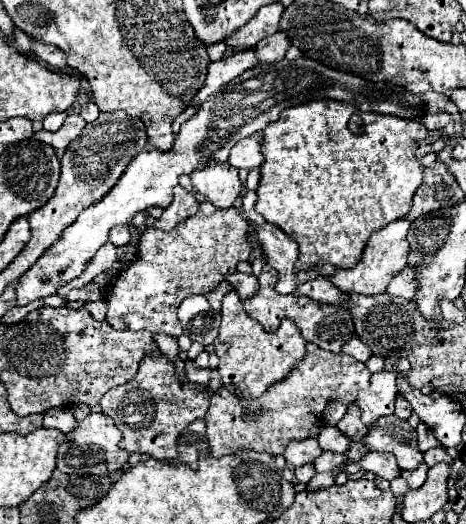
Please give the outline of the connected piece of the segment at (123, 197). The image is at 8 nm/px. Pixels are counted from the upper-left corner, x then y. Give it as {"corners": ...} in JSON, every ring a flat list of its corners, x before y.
{"corners":[[299,57,295,61,277,61,267,65,257,65,237,77,237,81,231,81,225,85,225,89,219,89,209,97,201,109,181,125,179,135,175,139,175,147,169,153,161,153,157,149,145,149,139,153,131,163,129,169,123,173,121,181,105,195,105,201,99,201,97,205,89,205,73,225,61,233,55,245,41,255,41,261,21,277,17,283,17,305,29,305,35,299,55,295,57,289,65,283,69,283,75,277,81,277,93,255,109,243,109,231,117,225,127,225,135,213,147,211,151,207,169,207,173,201,173,187,179,183,179,177,183,173,193,173,203,167,219,165,229,159,231,147,255,133,261,133,267,125,275,123,279,119,279,113,287,107,299,105,309,99,335,99,345,103,355,103,359,113,375,111,383,115,395,115,401,119,421,119,423,105,419,95,411,95,407,89,401,89,399,85,391,87,389,83,371,83,357,79,349,73,329,69,313,59]]}

